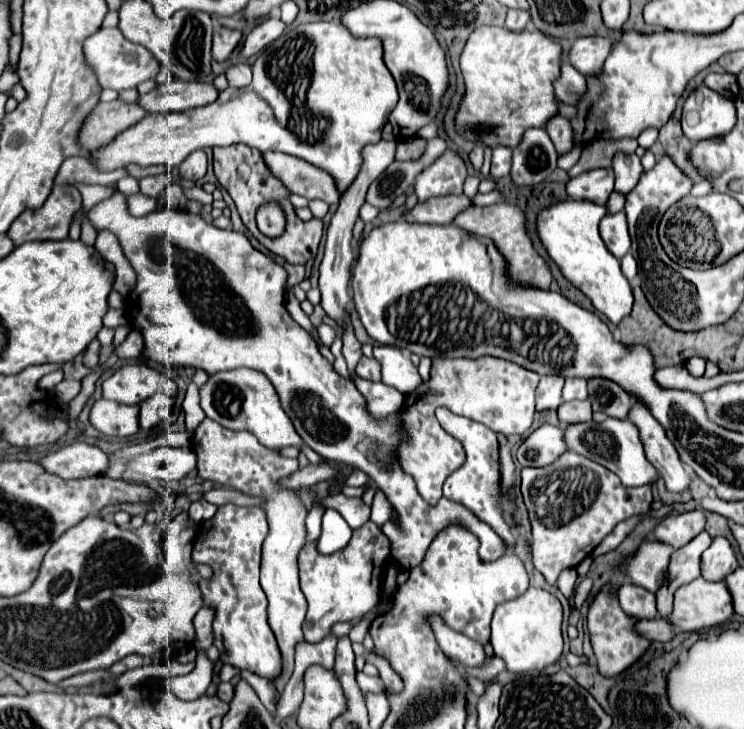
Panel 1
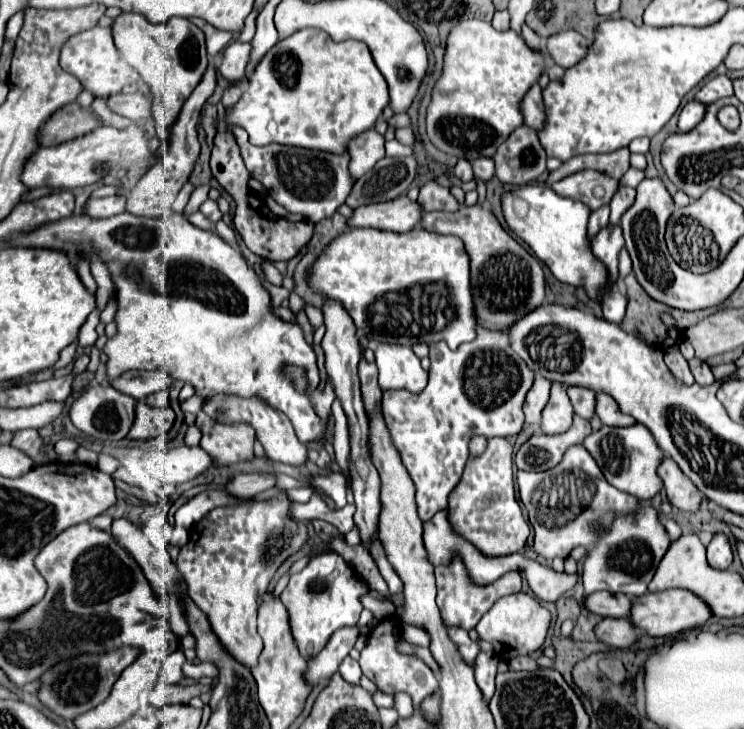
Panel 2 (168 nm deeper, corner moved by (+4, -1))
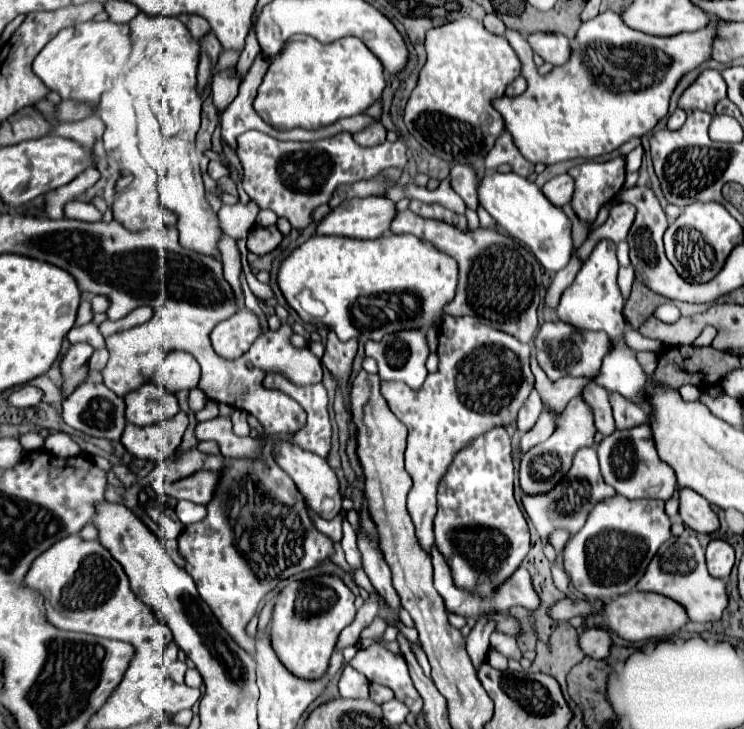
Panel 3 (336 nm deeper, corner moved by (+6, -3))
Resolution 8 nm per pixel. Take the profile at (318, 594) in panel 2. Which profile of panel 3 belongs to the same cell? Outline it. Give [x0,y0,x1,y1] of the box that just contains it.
[270,574,354,680]

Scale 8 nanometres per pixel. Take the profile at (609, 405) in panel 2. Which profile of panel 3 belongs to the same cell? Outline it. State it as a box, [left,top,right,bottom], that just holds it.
[610,392,648,430]

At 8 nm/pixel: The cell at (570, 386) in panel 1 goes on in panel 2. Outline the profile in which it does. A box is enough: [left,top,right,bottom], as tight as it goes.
[568,386,596,418]

